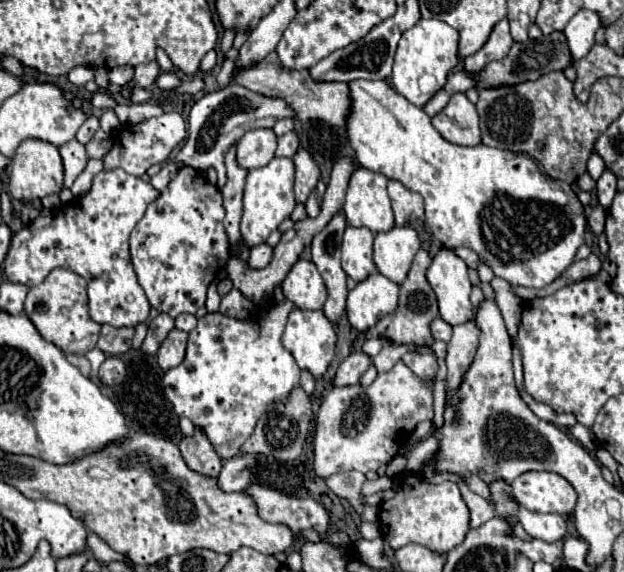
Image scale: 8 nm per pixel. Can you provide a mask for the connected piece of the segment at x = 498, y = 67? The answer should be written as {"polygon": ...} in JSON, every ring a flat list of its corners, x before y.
{"polygon":[[551,33,551,35,543,35,537,41,527,39,523,43,513,43,511,51,503,59,491,61,481,71,467,71,467,75,471,75,475,79,475,89,495,89,495,87,503,87,503,85,535,81,545,73,563,71,569,65,571,65,571,55,567,55,567,43,563,43,563,33]]}

